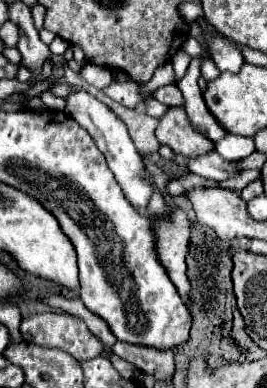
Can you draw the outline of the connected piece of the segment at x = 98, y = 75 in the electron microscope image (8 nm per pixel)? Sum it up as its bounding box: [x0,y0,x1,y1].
[80,63,112,89]

